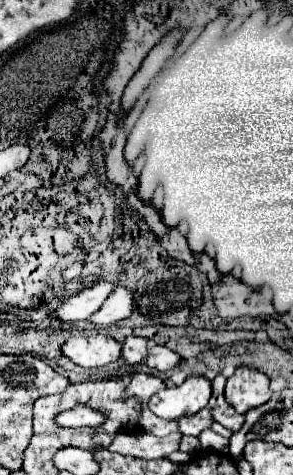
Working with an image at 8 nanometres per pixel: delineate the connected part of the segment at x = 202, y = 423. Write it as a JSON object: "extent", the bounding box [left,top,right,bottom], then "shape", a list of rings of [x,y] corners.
{"extent":[179,406,215,438],"shape":[[[205,406],[201,412],[197,412],[197,414],[193,414],[193,416],[181,418],[181,420],[179,420],[179,430],[181,430],[181,434],[185,434],[185,436],[195,436],[195,438],[197,438],[203,430],[211,428],[213,422],[215,422],[215,420],[213,420],[213,414],[211,414],[209,406]]]}

